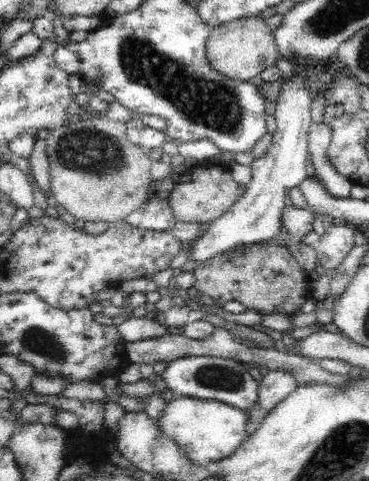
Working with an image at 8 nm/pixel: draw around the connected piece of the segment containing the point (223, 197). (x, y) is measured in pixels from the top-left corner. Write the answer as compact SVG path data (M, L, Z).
M218 162L213 167L196 165L182 173L168 200L178 222L211 223L236 203L242 191L244 184L236 182L229 167Z

